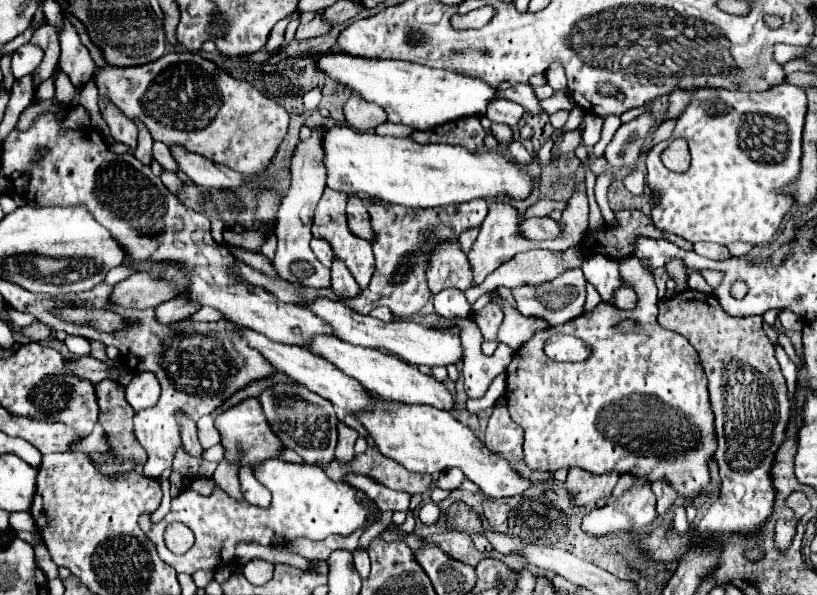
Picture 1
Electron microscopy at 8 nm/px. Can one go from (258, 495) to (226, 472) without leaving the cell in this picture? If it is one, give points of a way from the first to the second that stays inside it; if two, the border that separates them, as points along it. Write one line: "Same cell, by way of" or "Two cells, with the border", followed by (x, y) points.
Two cells, with the border (240, 466), (238, 476), (240, 490), (244, 498)

